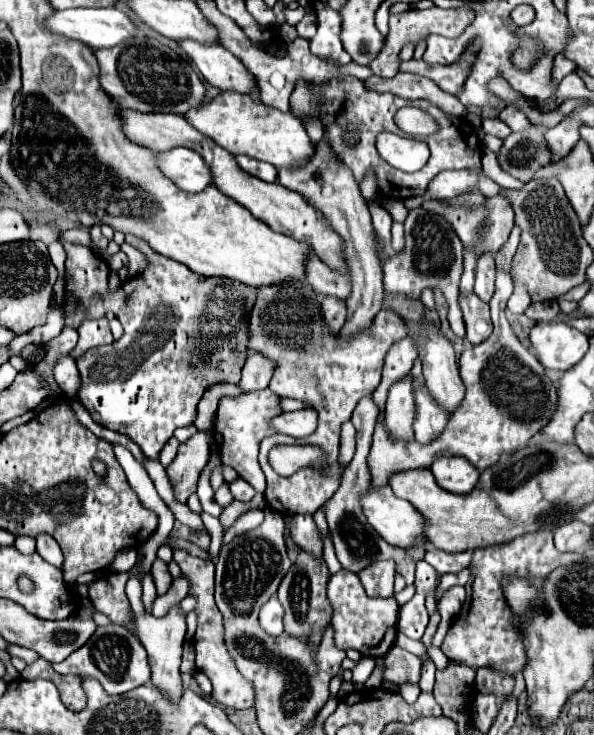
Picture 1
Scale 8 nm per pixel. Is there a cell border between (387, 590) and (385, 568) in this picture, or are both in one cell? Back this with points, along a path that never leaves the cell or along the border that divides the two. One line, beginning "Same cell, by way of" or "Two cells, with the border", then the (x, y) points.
Same cell, by way of (385, 588)

